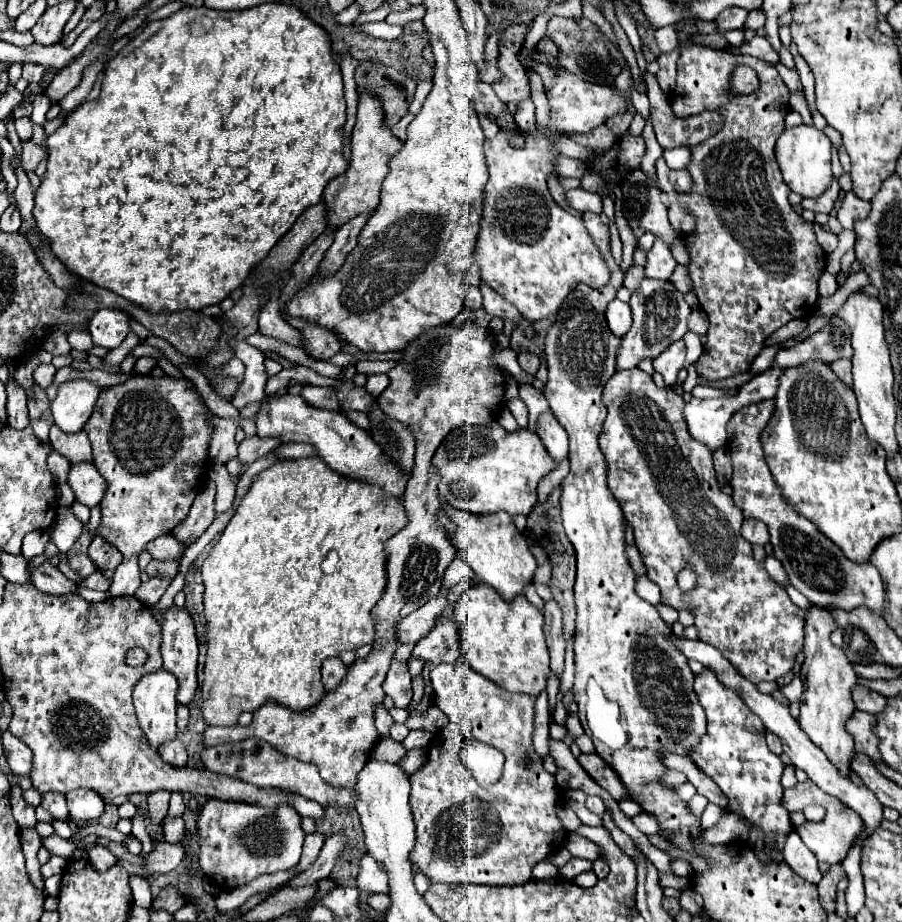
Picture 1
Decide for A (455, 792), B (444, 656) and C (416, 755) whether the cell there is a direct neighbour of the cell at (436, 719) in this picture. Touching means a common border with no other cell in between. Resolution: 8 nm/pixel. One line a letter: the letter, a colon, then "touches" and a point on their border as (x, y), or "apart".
A: touches (445, 716)
B: apart
C: apart

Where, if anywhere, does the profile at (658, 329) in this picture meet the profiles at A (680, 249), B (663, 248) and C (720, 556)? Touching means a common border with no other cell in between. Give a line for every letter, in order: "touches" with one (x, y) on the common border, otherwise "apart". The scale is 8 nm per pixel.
A: apart
B: touches (656, 278)
C: touches (627, 369)

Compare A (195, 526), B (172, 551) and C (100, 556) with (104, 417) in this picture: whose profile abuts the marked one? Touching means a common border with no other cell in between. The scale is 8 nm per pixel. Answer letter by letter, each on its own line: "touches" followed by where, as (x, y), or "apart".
A: touches (191, 506)
B: touches (155, 537)
C: touches (113, 546)

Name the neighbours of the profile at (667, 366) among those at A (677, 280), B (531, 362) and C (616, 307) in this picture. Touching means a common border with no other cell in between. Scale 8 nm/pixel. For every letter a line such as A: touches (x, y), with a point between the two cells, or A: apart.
A: apart
B: apart
C: apart

